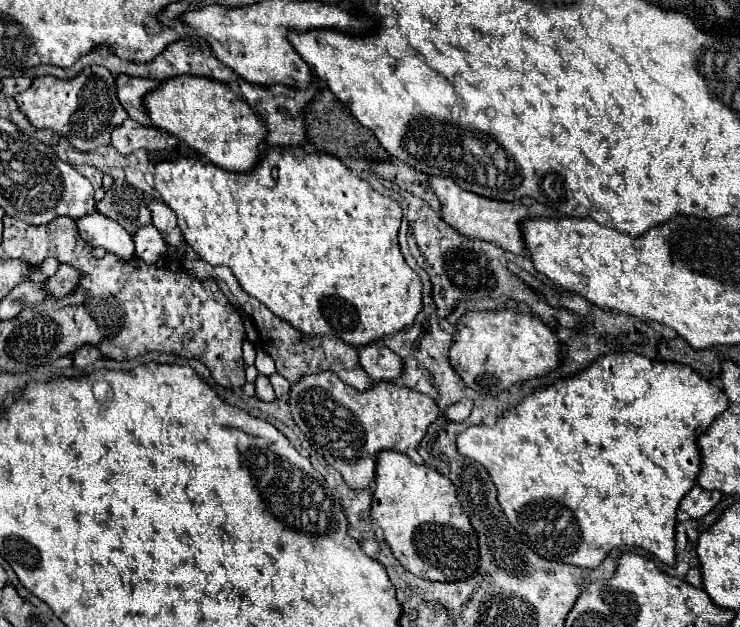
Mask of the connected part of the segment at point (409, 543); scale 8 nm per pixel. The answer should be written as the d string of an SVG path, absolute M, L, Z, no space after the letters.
M380 452L372 522L384 532L394 556L422 580L458 582L470 578L480 564L478 538L470 518L458 502L452 482L426 464L416 464L400 452Z

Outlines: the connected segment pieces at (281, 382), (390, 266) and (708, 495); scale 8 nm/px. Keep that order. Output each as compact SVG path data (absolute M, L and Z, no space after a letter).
M272 374L272 376L270 376L270 382L272 382L274 392L276 392L278 398L282 398L282 396L288 394L288 390L290 390L290 382L286 382L280 374Z
M288 146L284 152L268 150L258 166L252 172L226 172L212 162L202 162L198 158L176 158L172 162L160 162L156 166L154 174L156 192L160 194L162 202L172 208L178 216L178 226L184 230L184 238L188 246L208 264L212 266L228 266L234 276L238 278L240 286L256 300L260 300L266 308L270 308L278 318L292 324L296 330L308 334L308 336L336 336L350 346L368 346L376 340L382 340L384 336L396 334L408 326L414 324L418 312L422 310L422 282L418 274L404 262L404 256L398 246L398 228L402 220L402 208L400 202L378 194L366 180L354 176L336 156L326 152L308 152L302 146Z
M694 486L694 490L688 492L688 498L682 500L680 508L690 518L704 518L720 500L722 500L720 492L716 492L716 490L704 490L702 486Z

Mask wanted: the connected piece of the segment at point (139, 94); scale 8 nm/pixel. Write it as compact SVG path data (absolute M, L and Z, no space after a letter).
M122 74L116 78L116 86L118 86L118 100L126 108L128 116L144 126L150 126L152 120L146 114L144 96L150 94L152 90L156 90L158 82L144 80L144 78L132 78L132 76Z

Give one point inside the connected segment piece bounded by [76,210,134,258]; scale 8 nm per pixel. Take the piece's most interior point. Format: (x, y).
(98, 230)

